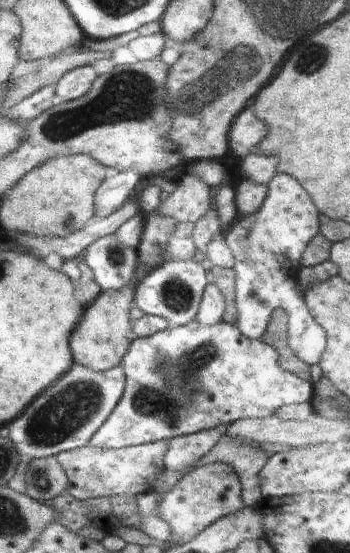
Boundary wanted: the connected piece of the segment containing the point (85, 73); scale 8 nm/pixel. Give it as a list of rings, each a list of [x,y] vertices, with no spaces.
[[[81,66],[68,71],[56,84],[56,95],[60,101],[68,102],[83,97],[98,75],[92,66]]]

